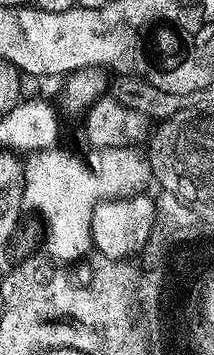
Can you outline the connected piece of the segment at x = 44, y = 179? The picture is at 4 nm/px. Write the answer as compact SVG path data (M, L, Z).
M131 146L97 150L89 162L60 149L38 150L23 159L24 205L29 211L37 210L44 221L45 255L57 264L75 264L93 249L90 220L97 202L143 194L153 176L147 157Z

